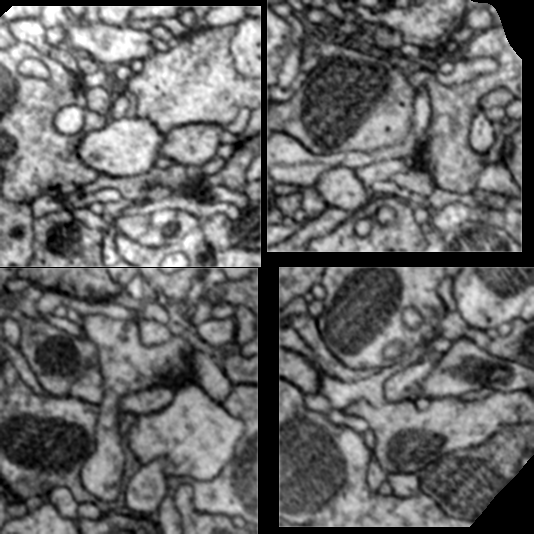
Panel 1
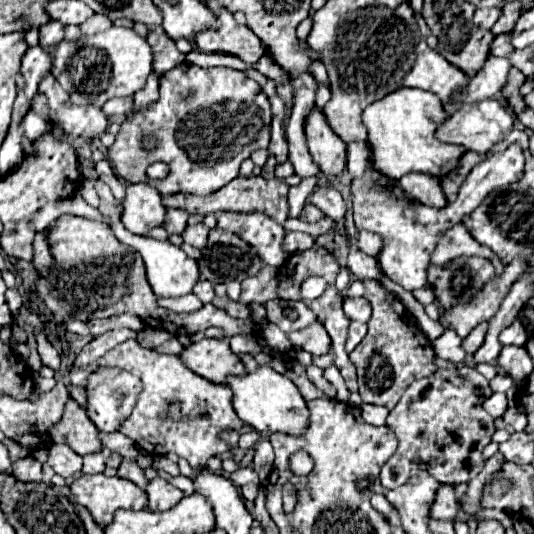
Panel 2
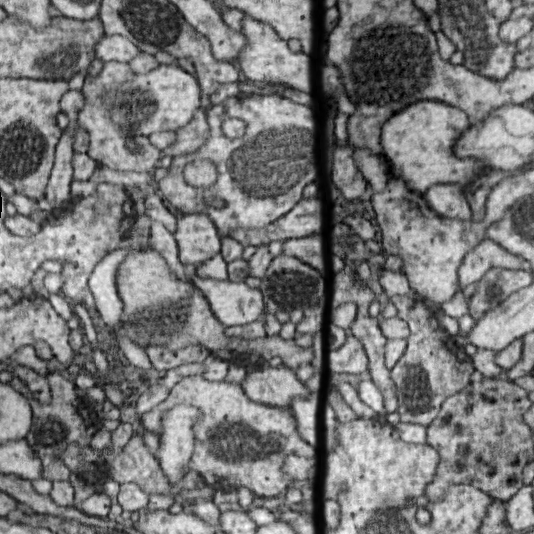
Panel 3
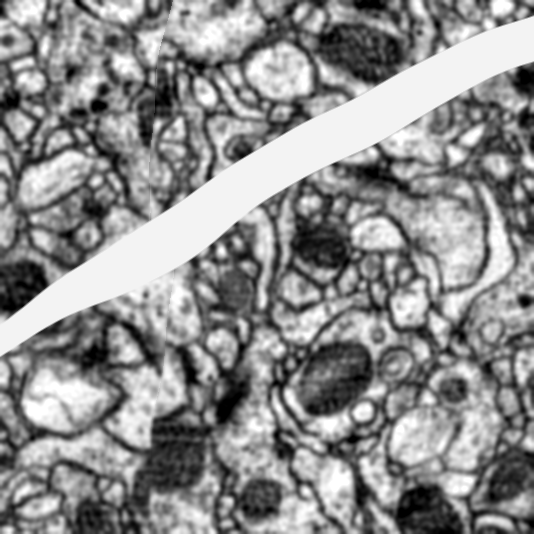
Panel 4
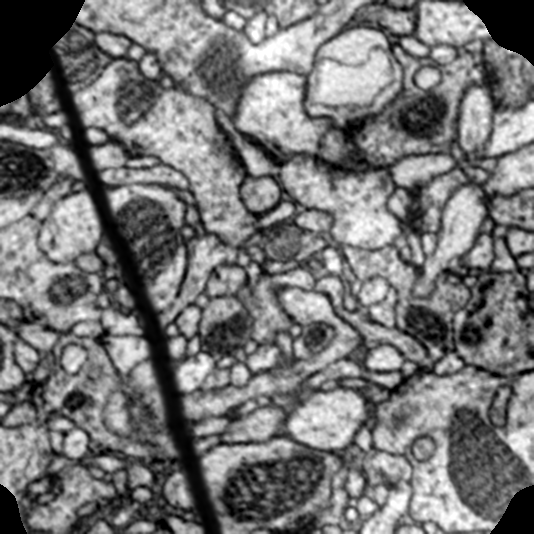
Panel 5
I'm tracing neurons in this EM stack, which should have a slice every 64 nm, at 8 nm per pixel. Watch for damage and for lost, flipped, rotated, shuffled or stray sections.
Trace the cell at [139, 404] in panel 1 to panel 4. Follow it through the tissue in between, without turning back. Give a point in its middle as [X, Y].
[124, 348]

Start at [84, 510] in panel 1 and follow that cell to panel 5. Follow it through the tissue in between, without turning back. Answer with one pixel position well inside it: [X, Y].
[410, 42]

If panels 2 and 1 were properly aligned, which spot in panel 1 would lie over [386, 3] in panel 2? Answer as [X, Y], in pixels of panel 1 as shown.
[321, 512]

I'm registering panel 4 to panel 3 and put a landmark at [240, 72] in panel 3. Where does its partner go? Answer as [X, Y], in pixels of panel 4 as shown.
[354, 465]

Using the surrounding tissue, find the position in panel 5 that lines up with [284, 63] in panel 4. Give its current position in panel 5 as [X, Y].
[338, 429]

